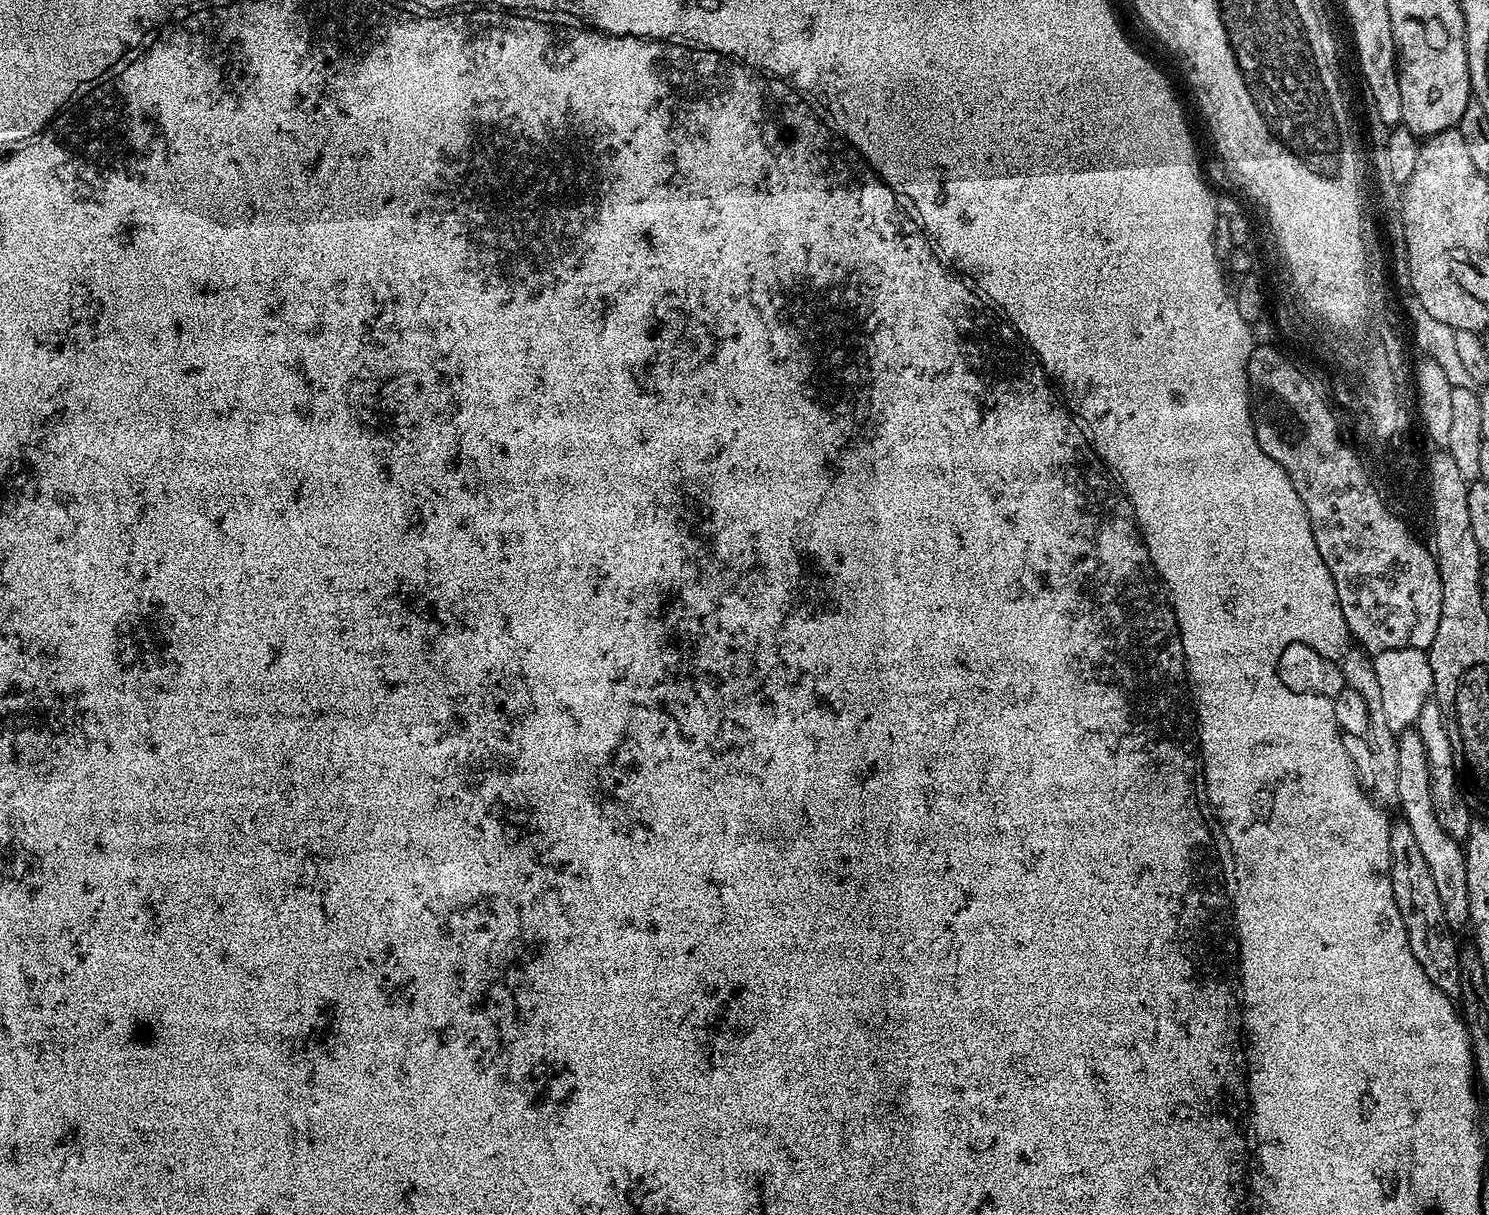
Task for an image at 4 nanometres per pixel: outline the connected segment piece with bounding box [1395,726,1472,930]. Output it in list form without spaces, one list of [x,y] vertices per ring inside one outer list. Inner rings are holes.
[[[1408,727],[1396,738],[1398,746],[1398,794],[1395,803],[1400,804],[1402,820],[1409,824],[1422,855],[1430,866],[1430,874],[1434,877],[1434,886],[1438,889],[1438,898],[1442,898],[1442,910],[1446,913],[1446,922],[1453,930],[1469,927],[1470,894],[1466,882],[1466,858],[1461,841],[1454,840],[1442,828],[1435,813],[1434,801],[1431,797],[1430,766],[1427,764],[1426,747],[1415,727]]]

